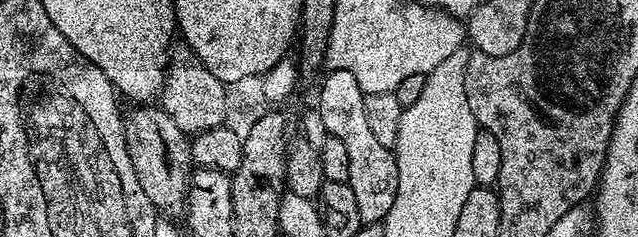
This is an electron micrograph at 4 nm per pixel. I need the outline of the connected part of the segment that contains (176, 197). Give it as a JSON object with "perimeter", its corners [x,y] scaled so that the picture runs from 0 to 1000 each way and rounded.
{"perimeter":[[[215,447],[207,464],[210,473],[204,489],[201,477],[194,494],[196,612],[212,700],[218,785],[224,785],[224,819],[237,835],[241,878],[254,916],[288,916],[296,747],[306,709],[296,629],[298,578],[274,532],[274,511],[251,447]]]}

